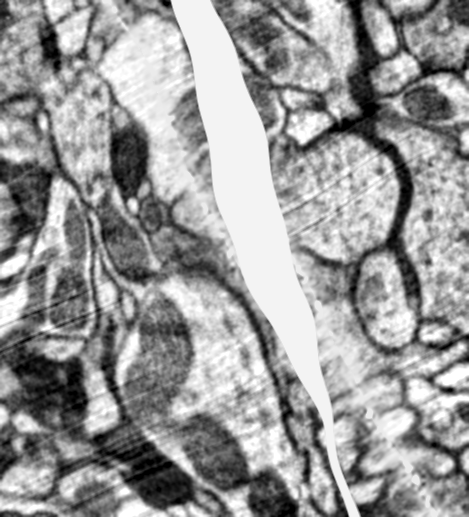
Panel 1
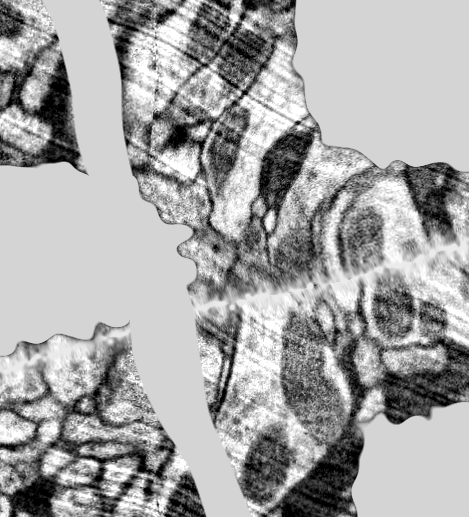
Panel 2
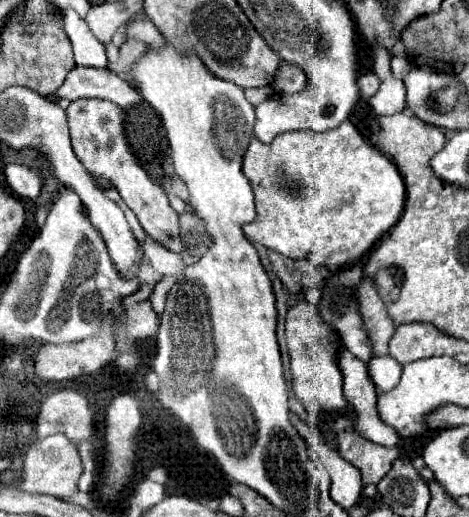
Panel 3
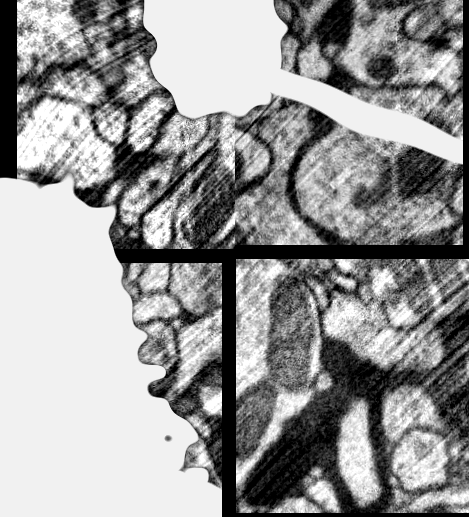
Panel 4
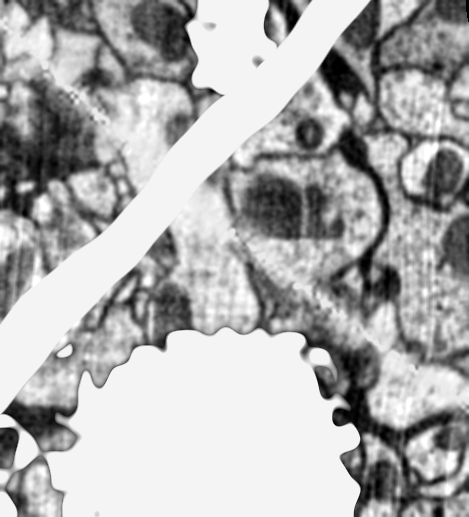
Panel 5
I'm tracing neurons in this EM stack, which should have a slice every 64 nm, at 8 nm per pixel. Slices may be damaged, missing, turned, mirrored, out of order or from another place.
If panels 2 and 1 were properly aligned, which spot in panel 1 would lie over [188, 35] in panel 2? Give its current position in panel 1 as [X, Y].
[315, 6]

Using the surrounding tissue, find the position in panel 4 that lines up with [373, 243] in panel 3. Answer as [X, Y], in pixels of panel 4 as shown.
[332, 238]

